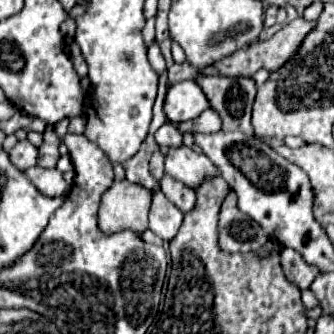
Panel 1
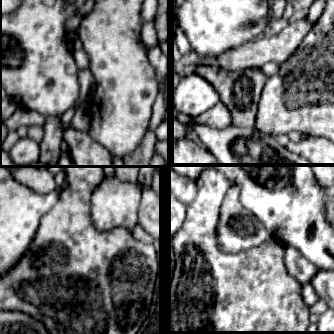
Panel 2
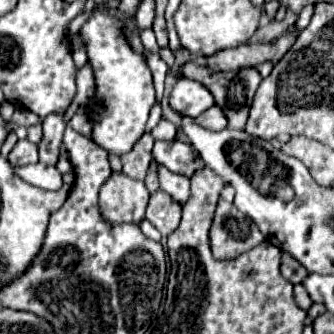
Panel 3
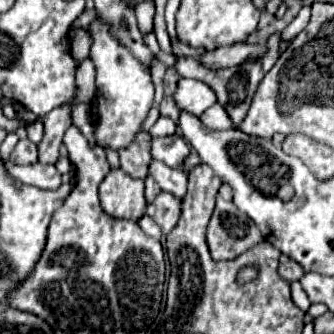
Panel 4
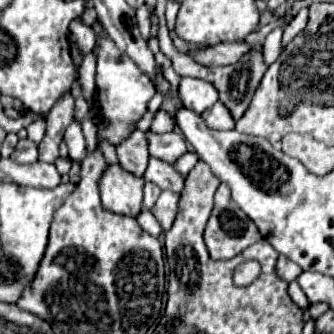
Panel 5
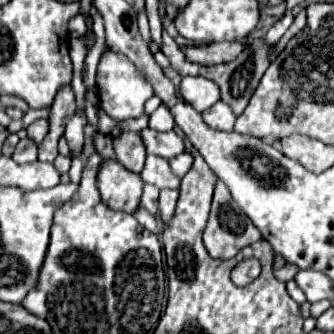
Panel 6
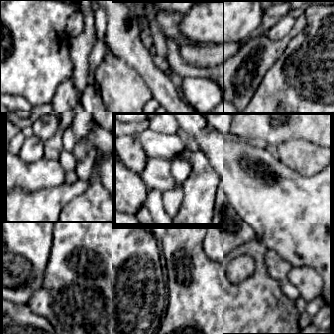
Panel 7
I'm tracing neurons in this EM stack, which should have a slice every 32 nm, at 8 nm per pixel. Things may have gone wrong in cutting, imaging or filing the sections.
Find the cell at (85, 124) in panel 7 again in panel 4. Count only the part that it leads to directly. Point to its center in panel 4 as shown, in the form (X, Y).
(100, 281)

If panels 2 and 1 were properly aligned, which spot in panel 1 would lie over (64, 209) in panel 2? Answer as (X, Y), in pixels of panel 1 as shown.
(73, 208)

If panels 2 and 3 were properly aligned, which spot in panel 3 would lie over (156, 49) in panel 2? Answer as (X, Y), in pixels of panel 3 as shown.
(155, 52)

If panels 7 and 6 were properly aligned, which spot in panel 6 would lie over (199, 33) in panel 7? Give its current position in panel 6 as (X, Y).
(199, 30)

